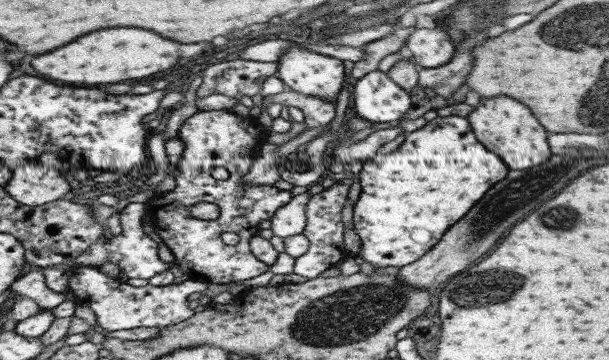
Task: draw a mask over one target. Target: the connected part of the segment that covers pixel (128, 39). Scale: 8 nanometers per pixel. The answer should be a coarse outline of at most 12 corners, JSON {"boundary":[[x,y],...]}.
{"boundary":[[90,32],[32,58],[42,78],[114,84],[170,68],[176,42]]}

